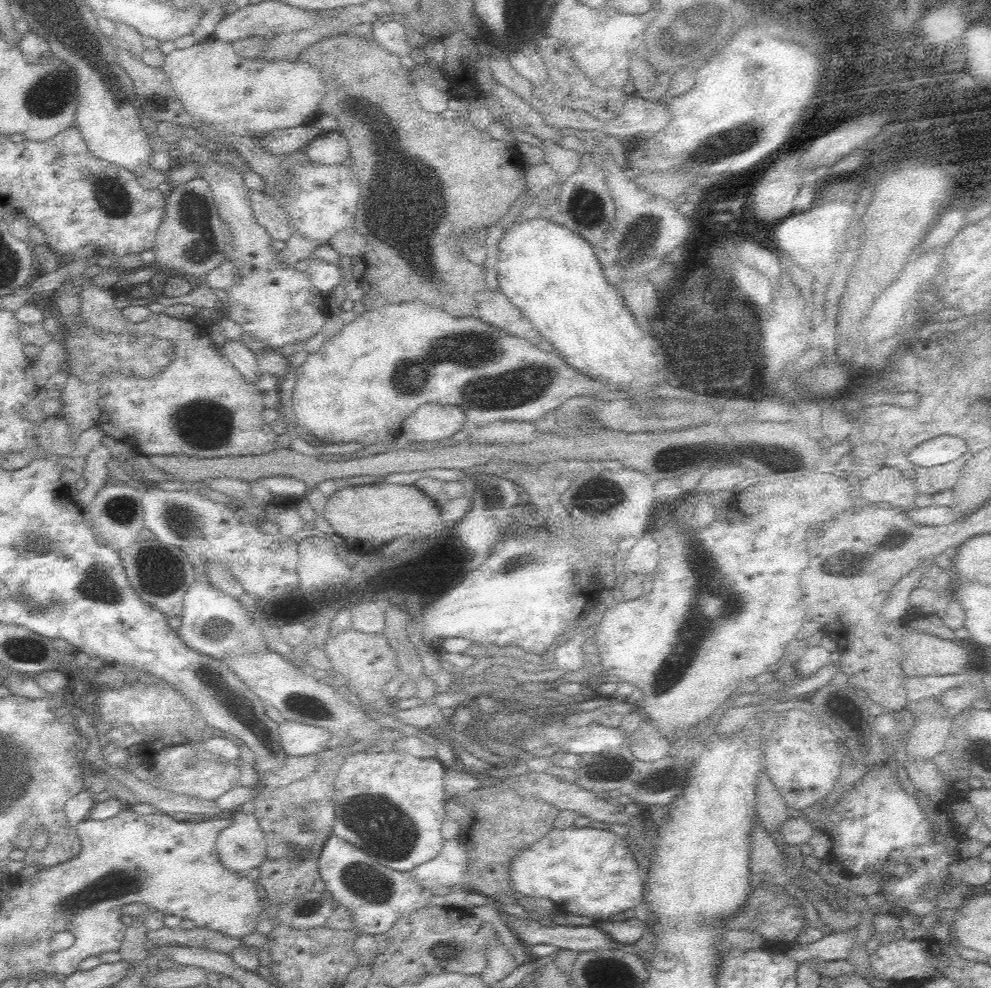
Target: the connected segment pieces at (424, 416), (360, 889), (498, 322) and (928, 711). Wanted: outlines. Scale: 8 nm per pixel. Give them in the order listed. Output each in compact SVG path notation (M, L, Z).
M421 404L407 419L404 419L401 424L399 440L403 444L429 444L450 439L459 430L468 428L467 416L464 410L458 404Z
M332 836L326 840L328 844L323 846L319 856L319 878L324 882L326 890L332 895L336 904L350 910L353 918L353 930L362 934L378 935L390 930L394 923L404 916L410 916L412 912L428 906L432 898L432 890L422 887L412 873L397 871L380 864L374 857L368 856L366 852L357 846Z
M484 289L475 296L477 317L510 336L544 345L545 339L501 290Z
M936 698L922 700L918 704L907 706L916 713L918 722L907 734L905 757L909 760L928 760L942 752L948 736L952 719L944 718L939 710Z

